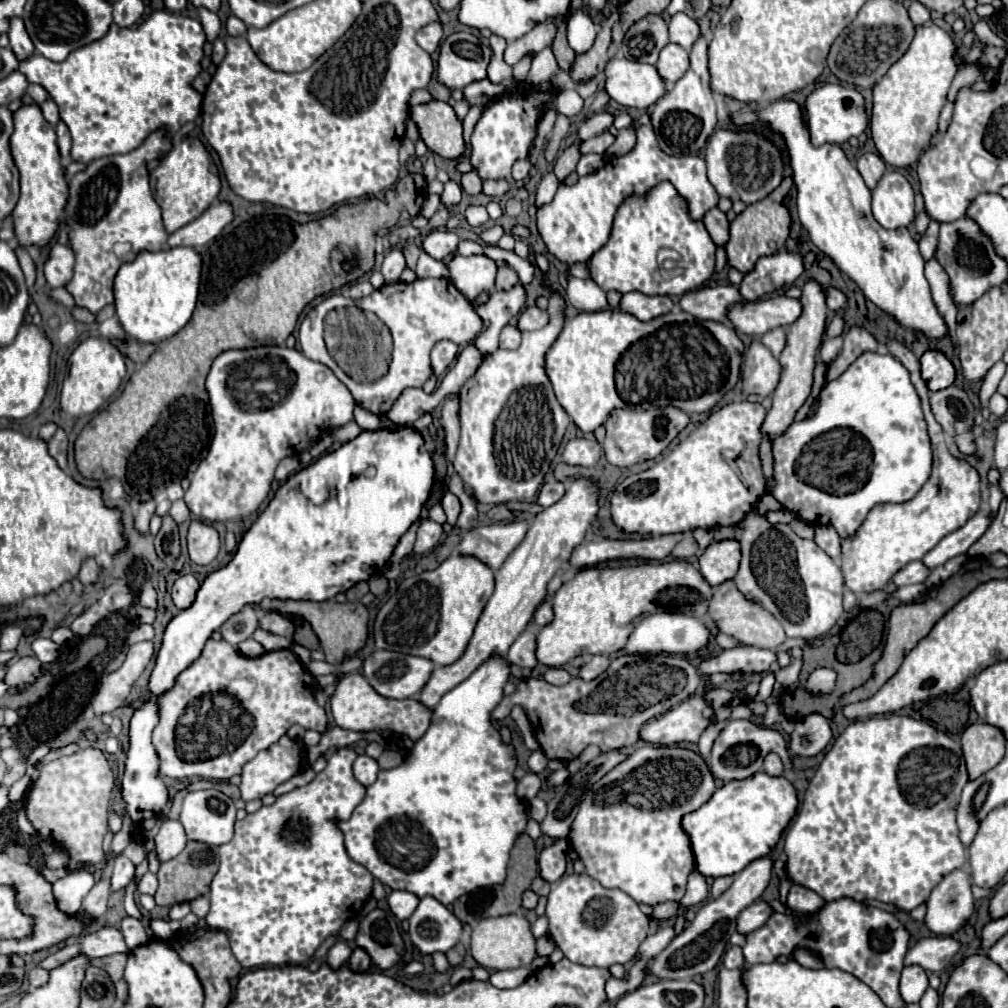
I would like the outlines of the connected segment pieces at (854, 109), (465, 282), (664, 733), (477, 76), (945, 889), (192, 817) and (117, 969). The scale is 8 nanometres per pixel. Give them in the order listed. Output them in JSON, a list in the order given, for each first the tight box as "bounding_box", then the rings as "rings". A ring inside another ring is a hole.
[{"bounding_box":[804,83,868,147],"rings":[[[828,83],[820,89],[814,89],[804,101],[804,113],[806,113],[808,131],[810,131],[810,141],[814,147],[820,147],[824,143],[840,145],[848,141],[850,137],[858,137],[868,127],[864,97],[854,87]],[[810,123],[812,123],[812,129],[810,129]]]},{"bounding_box":[448,255,496,301],"rings":[[[456,255],[450,259],[448,269],[450,269],[450,281],[470,301],[480,291],[492,291],[494,289],[496,263],[484,255],[472,255],[472,257]]]},{"bounding_box":[642,695,714,747],"rings":[[[692,695],[662,717],[650,719],[642,729],[642,739],[646,743],[668,747],[676,743],[696,743],[712,719],[714,711],[710,703],[702,695]]]},{"bounding_box":[438,33,492,89],"rings":[[[452,33],[444,39],[440,47],[440,59],[438,59],[438,81],[444,83],[450,89],[464,89],[466,85],[474,81],[486,79],[486,69],[492,59],[492,51],[486,39],[476,37],[472,33]]]},{"bounding_box":[924,867,972,937],"rings":[[[960,867],[946,875],[944,881],[932,889],[926,901],[924,923],[932,933],[940,937],[952,937],[970,923],[972,915],[972,875],[966,867]]]},{"bounding_box":[180,791,236,845],"rings":[[[190,791],[184,797],[182,813],[180,813],[180,823],[184,825],[188,839],[202,841],[202,843],[208,843],[208,845],[224,845],[234,835],[234,821],[236,821],[236,807],[234,807],[234,803],[226,795],[222,795],[218,791]],[[214,797],[220,803],[224,803],[224,811],[212,811],[210,799],[214,799]]]},{"bounding_box":[92,953,128,983],"rings":[[[116,953],[116,955],[102,957],[102,959],[94,959],[92,963],[94,963],[94,966],[96,967],[104,969],[104,971],[110,975],[110,979],[116,983],[116,981],[120,981],[120,979],[122,979],[122,975],[124,975],[126,957],[128,957],[128,955],[124,955],[124,953]]]}]

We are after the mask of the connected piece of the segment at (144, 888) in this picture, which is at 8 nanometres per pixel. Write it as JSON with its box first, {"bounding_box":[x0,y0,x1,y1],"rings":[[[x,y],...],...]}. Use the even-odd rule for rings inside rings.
{"bounding_box":[138,871,158,895],"rings":[[[148,871],[148,873],[142,877],[142,881],[138,883],[138,893],[154,895],[156,889],[158,889],[158,879],[156,879],[156,875],[154,875],[152,871]]]}

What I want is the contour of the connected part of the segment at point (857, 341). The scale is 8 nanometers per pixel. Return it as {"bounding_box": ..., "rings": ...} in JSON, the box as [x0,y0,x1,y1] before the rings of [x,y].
{"bounding_box":[826,327,878,383],"rings":[[[850,327],[850,331],[844,335],[844,347],[838,353],[838,357],[828,365],[826,371],[826,383],[838,379],[862,353],[878,351],[878,341],[872,333],[868,333],[862,327]]]}

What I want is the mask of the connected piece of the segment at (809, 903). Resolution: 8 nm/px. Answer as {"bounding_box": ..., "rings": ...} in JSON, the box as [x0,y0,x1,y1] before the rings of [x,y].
{"bounding_box":[786,885,824,909],"rings":[[[792,885],[788,899],[786,899],[786,905],[790,909],[818,909],[824,905],[824,899],[814,895],[814,891],[806,891],[806,887]]]}

